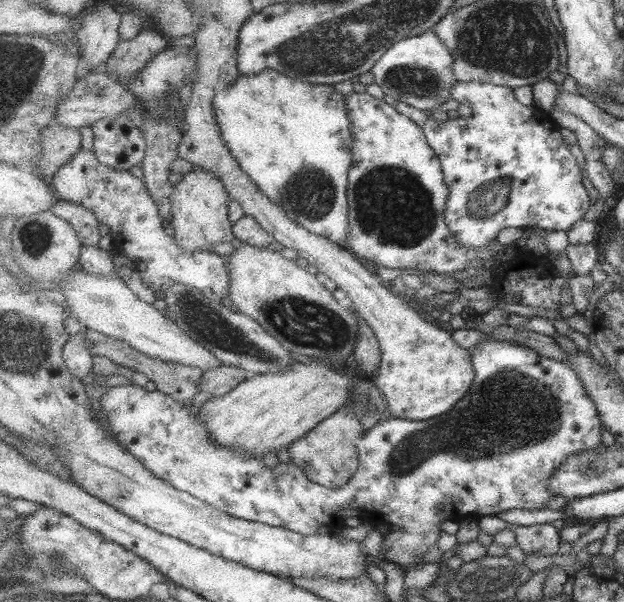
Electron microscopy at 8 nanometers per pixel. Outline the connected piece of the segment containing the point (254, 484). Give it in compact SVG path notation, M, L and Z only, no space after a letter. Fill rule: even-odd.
M485 335L484 340L478 345L478 348L473 348L470 352L472 353L472 362L476 369L476 379L472 383L472 387L467 392L467 395L457 403L457 407L453 407L453 411L444 413L445 417L437 416L435 419L429 419L429 421L411 421L405 418L391 417L388 420L375 423L370 430L364 433L361 439L355 441L357 449L360 452L360 468L356 471L356 474L349 481L348 485L337 489L318 485L312 479L309 479L304 469L301 469L292 459L288 462L278 462L274 467L268 467L261 459L252 456L244 449L236 448L235 446L232 448L220 446L210 436L206 425L199 419L197 415L198 409L189 409L187 408L189 402L173 399L169 394L163 393L158 389L145 391L143 387L139 387L135 382L128 386L111 387L103 396L103 405L107 417L111 422L112 432L118 437L117 442L137 457L147 469L153 472L155 477L167 481L173 488L183 490L193 495L193 497L201 499L201 501L208 502L209 505L217 508L217 510L223 510L235 518L260 522L269 526L283 527L309 536L313 534L338 533L345 526L344 522L346 518L351 517L359 517L365 523L373 523L374 525L395 523L395 525L406 530L389 534L388 538L385 539L383 551L387 555L387 561L397 565L404 572L407 567L427 563L425 562L425 555L429 553L429 549L438 545L437 539L439 539L442 531L440 526L444 521L452 521L459 524L475 515L481 517L497 516L508 510L522 508L531 510L546 509L549 499L553 499L556 496L551 491L551 487L549 487L550 479L555 475L556 470L563 465L563 462L568 457L588 449L594 450L603 443L601 438L602 421L596 402L589 397L588 390L584 386L584 381L581 381L578 373L569 363L562 363L561 361L539 355L539 353L527 348L527 346L515 344L513 341L494 340L491 335Z

